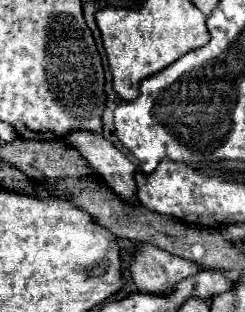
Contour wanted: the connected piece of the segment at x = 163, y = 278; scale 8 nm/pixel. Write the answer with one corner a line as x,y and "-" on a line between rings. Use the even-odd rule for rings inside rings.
144,243
134,251
130,271
140,293
170,295
176,283
198,275
200,271
204,271
204,267

